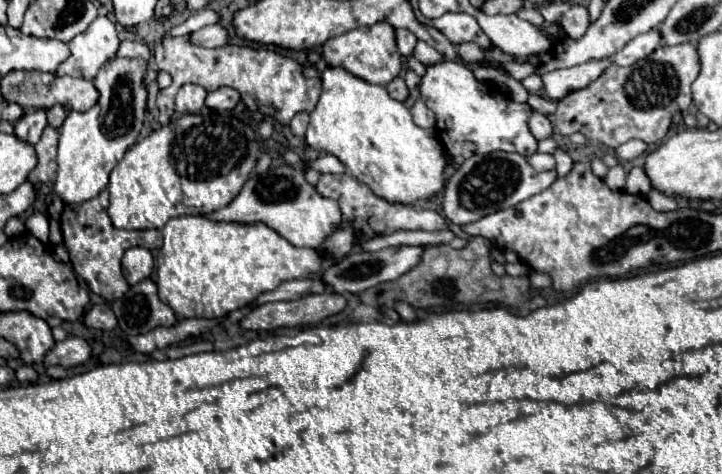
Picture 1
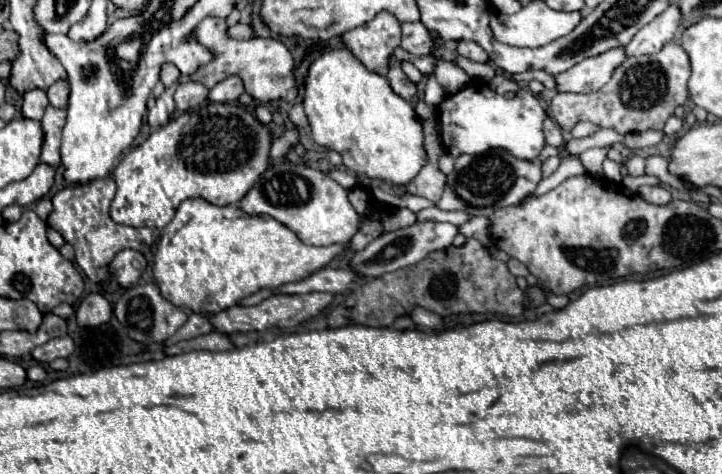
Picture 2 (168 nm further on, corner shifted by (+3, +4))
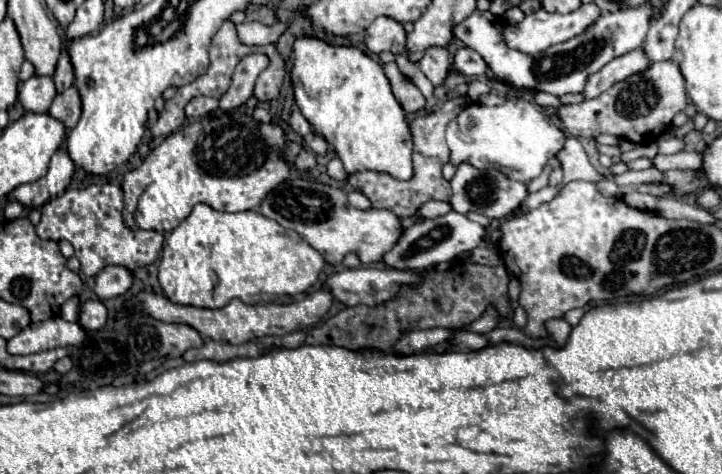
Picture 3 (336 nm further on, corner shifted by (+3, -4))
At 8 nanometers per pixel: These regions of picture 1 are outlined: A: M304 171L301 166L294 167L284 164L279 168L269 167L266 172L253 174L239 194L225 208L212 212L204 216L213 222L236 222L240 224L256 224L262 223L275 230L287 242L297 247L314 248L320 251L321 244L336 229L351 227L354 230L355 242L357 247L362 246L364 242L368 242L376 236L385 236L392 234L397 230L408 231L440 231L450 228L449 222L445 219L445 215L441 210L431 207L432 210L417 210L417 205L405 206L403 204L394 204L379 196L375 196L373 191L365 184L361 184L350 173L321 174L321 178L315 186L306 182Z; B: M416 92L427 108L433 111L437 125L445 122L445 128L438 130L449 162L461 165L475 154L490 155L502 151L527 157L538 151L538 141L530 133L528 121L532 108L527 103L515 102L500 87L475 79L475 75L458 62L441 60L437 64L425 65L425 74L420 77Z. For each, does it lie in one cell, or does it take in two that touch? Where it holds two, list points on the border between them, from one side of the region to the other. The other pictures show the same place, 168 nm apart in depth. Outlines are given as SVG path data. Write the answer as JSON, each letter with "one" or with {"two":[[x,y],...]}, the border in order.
{"A":{"two":[[314,186],[321,195],[330,197],[338,204],[341,217],[338,228]]},"B":"one"}

